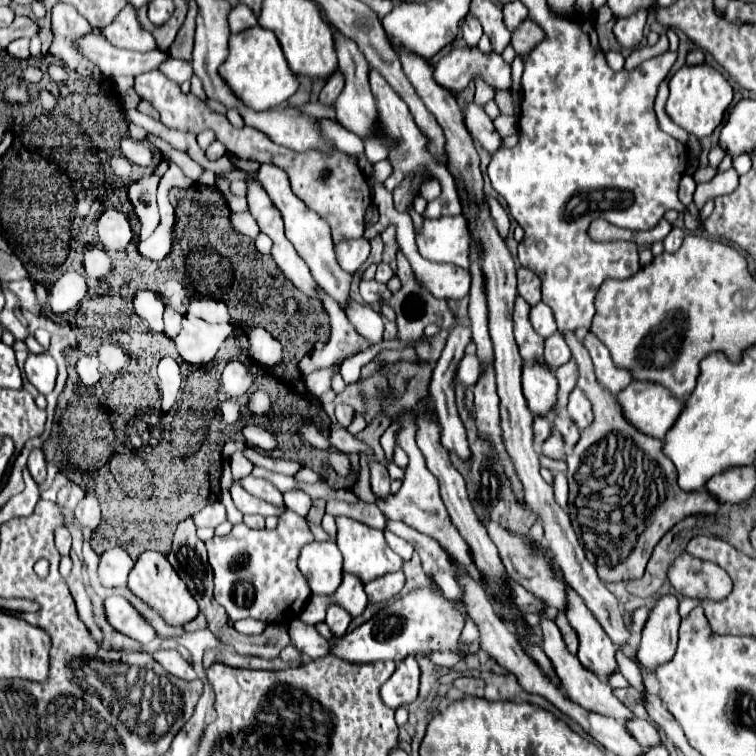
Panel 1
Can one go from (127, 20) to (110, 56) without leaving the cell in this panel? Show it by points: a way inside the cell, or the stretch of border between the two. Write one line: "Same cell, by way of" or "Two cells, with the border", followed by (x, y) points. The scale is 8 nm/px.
Two cells, with the border (99, 35), (117, 48), (129, 49), (139, 53), (155, 50), (160, 45)

